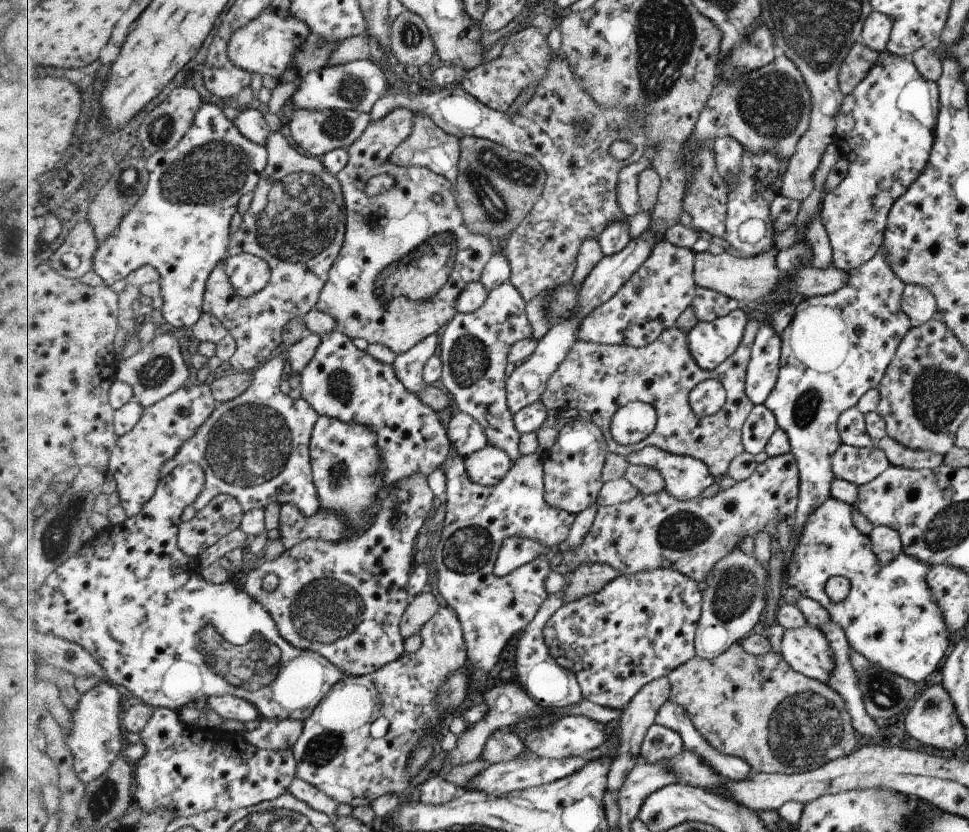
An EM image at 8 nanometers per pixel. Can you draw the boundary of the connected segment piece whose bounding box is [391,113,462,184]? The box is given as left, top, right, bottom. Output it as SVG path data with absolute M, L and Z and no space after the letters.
M414 113L414 116L412 135L409 135L409 138L396 148L391 159L395 164L405 167L430 168L433 172L448 178L453 184L456 184L460 175L461 138L445 132L429 113Z

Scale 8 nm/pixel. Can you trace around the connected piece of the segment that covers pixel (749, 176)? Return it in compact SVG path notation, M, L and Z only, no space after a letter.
M745 151L743 158L744 171L740 174L740 179L735 185L729 185L725 240L739 250L743 257L756 257L772 248L785 250L800 239L793 225L775 231L772 219L772 202L780 194L787 161L773 152L753 155L750 151Z

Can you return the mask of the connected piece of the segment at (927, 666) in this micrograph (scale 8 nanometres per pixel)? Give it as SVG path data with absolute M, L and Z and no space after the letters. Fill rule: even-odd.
M829 497L812 512L785 568L786 583L795 588L802 598L818 602L825 608L830 620L843 629L850 648L864 656L869 663L878 664L882 669L902 676L903 680L919 682L938 668L937 664L949 646L949 632L937 605L930 599L930 590L926 585L929 566L904 552L882 565L871 550L868 537L861 535L853 526L851 508L844 501ZM834 576L844 576L850 582L847 596L838 603L831 602L824 591L827 579Z

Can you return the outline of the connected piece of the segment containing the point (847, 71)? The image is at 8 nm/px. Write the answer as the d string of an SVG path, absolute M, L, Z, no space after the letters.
M857 40L849 49L849 52L837 74L837 82L843 96L847 96L868 73L880 53L867 48Z

